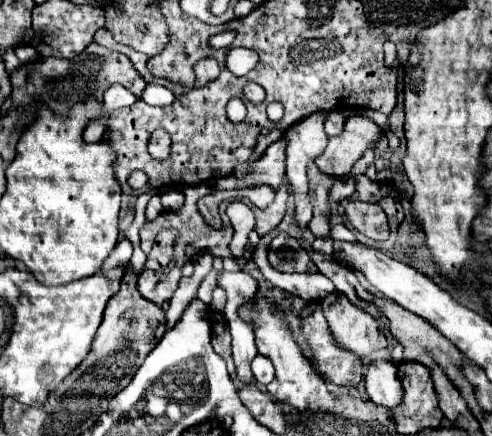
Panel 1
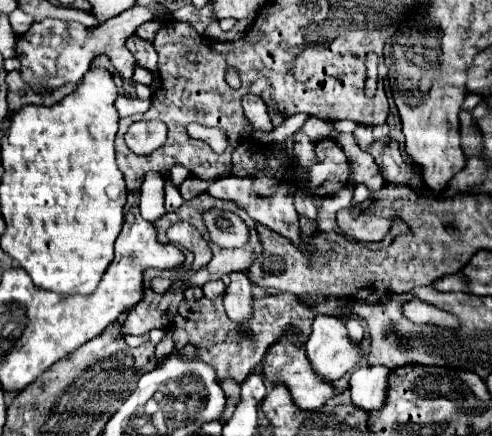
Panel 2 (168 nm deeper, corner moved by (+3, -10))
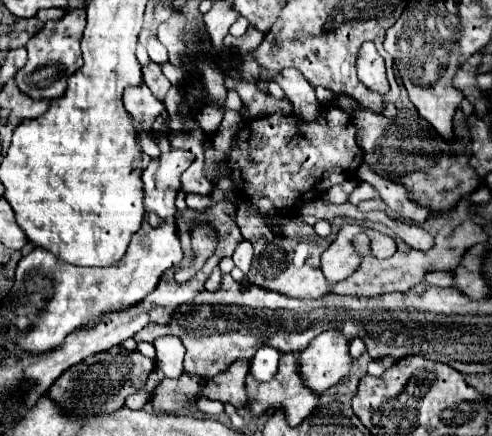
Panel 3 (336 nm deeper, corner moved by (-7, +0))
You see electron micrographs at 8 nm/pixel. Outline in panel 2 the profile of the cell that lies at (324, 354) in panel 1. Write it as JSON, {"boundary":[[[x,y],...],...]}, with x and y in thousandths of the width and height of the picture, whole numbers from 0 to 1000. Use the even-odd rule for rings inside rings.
{"boundary":[[[577,771],[577,780],[545,798],[545,812],[533,839],[537,862],[557,885],[581,885],[606,940],[646,940],[679,908],[679,890],[675,881],[659,881],[659,872],[642,872],[642,858],[634,853],[634,839],[626,835],[626,821],[618,817],[618,798],[602,798],[598,780],[602,771]]]}

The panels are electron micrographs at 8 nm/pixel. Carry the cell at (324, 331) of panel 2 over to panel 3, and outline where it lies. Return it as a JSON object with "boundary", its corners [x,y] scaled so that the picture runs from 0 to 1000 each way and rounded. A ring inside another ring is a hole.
{"boundary":[[[663,757],[610,807],[606,830],[622,881],[642,899],[659,899],[707,862],[715,844],[707,780],[695,775],[691,757]]]}

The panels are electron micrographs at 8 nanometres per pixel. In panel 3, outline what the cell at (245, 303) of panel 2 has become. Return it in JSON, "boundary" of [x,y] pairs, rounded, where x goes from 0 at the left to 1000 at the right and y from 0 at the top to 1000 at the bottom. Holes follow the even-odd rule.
{"boundary":[[[488,555],[484,560],[484,569],[480,569],[480,578],[476,578],[476,587],[472,587],[472,596],[476,596],[476,606],[496,624],[496,628],[504,628],[504,619],[508,619],[508,601],[512,601],[512,564],[508,564],[508,555]]]}

